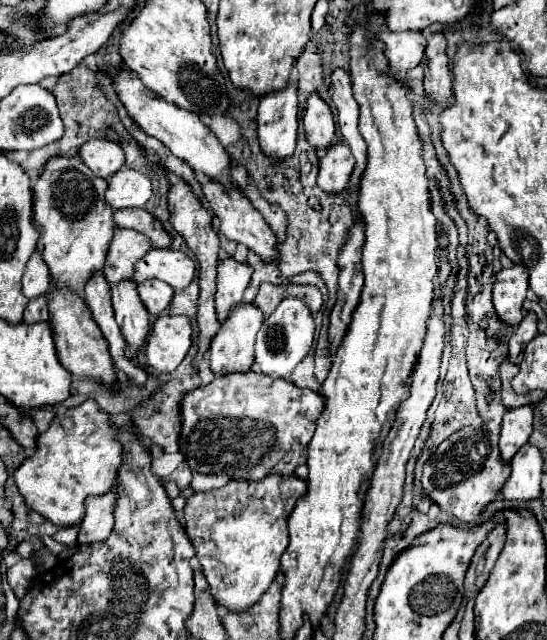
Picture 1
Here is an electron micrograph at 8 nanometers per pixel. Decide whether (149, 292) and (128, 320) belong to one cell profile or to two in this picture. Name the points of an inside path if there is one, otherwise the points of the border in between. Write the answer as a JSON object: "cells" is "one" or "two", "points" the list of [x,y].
{"cells":"two","points":[[138,284],[137,293],[139,294],[139,297],[141,298],[141,301],[143,302],[145,309],[147,309],[152,318]]}

